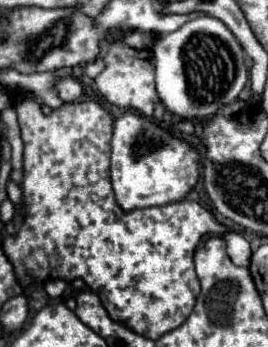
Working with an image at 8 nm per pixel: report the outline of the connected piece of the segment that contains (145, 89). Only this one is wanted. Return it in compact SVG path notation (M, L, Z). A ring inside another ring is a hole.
M115 41L105 57L105 69L95 77L97 91L109 101L111 105L117 105L121 109L133 109L139 111L143 117L153 117L153 109L159 101L155 95L155 57L149 49L135 49L123 41Z

